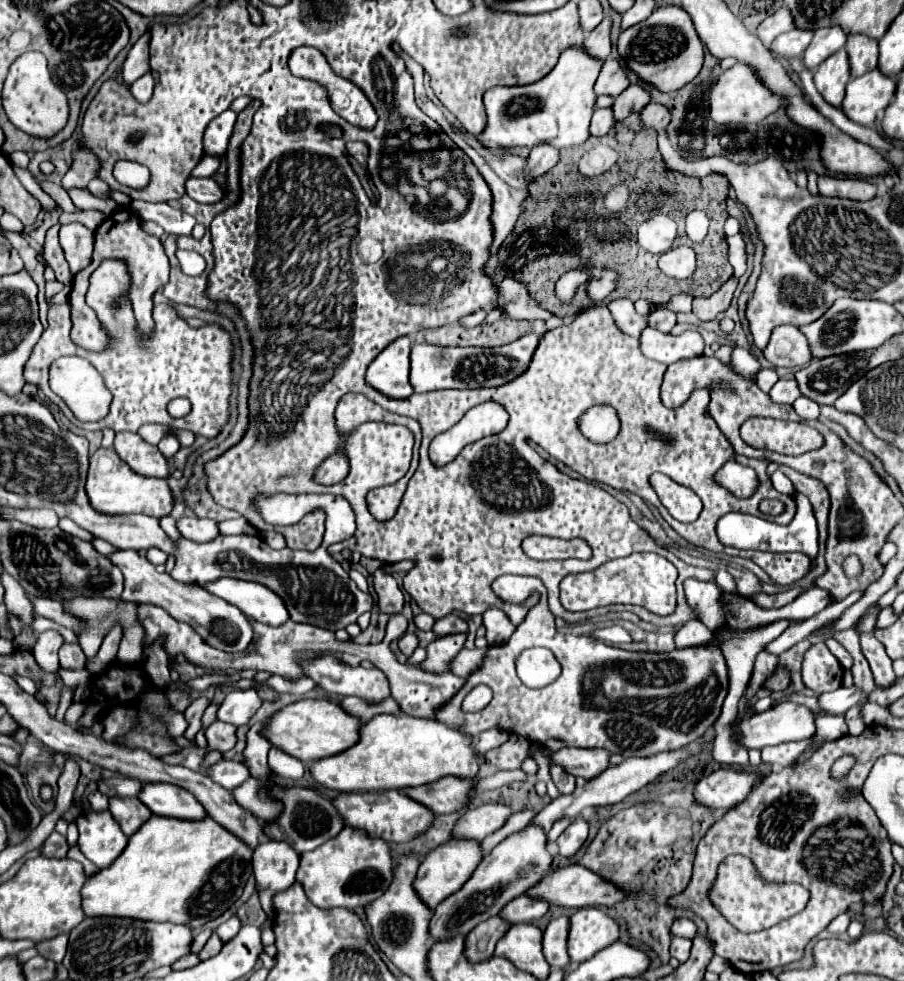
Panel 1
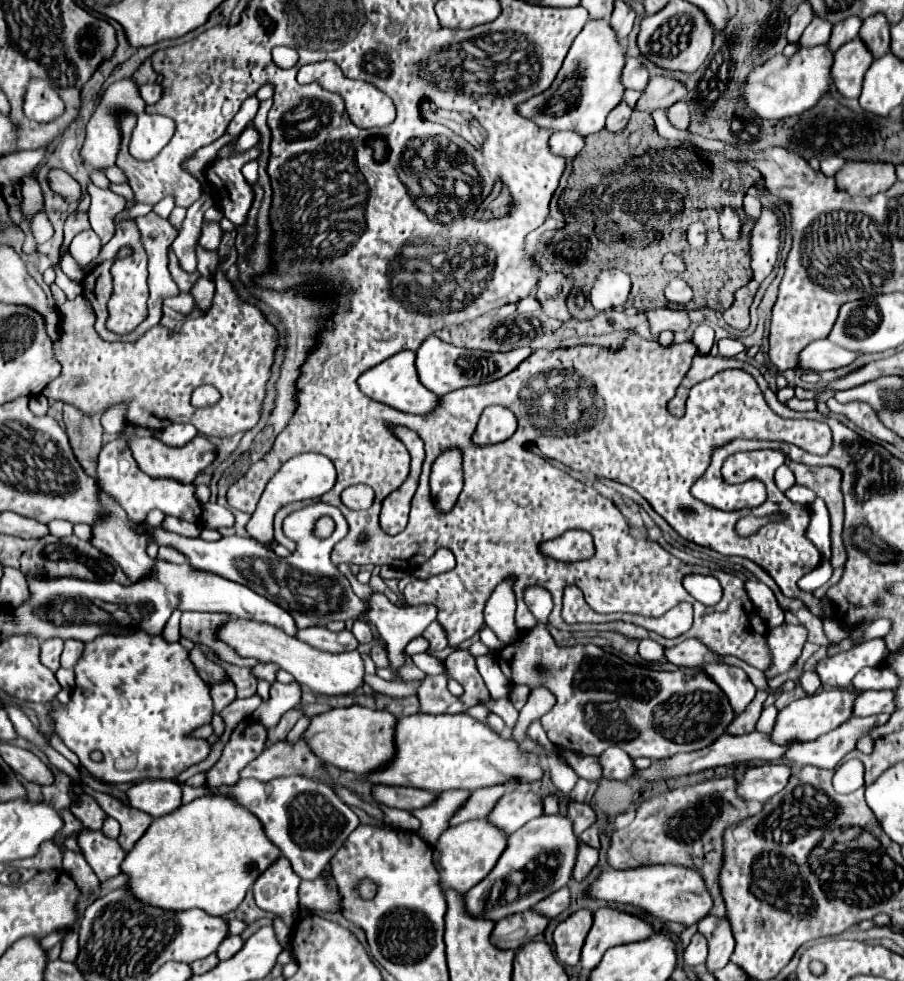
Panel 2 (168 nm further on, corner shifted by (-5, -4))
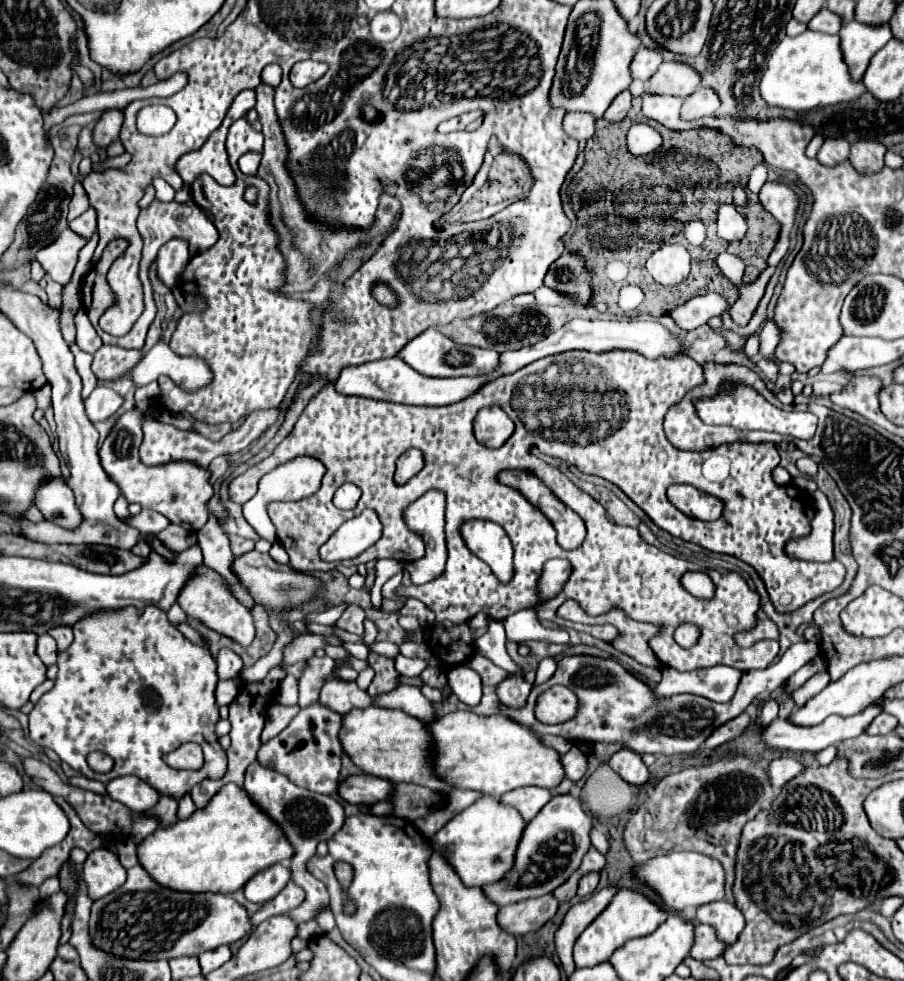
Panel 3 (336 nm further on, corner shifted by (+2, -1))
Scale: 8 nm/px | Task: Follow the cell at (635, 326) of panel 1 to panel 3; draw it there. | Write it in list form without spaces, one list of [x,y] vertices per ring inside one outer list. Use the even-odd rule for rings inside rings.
[[[707,293],[707,295],[693,297],[681,307],[675,307],[669,315],[683,331],[689,331],[699,325],[705,325],[711,317],[721,317],[723,313],[729,311],[729,307],[731,305],[727,303],[727,299],[721,297],[719,293]]]

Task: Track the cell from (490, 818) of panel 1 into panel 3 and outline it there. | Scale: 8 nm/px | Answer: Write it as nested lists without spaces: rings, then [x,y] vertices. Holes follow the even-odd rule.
[[[519,787],[505,793],[501,799],[503,803],[513,805],[523,815],[525,821],[531,821],[543,809],[543,805],[549,803],[551,797],[553,797],[551,791],[543,787]]]

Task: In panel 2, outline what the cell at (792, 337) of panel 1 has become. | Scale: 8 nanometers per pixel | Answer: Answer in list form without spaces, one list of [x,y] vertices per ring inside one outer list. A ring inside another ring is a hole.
[[[814,340],[810,342],[798,356],[798,370],[806,372],[820,372],[820,370],[836,370],[840,366],[850,364],[858,352],[850,352],[840,348],[828,340]]]

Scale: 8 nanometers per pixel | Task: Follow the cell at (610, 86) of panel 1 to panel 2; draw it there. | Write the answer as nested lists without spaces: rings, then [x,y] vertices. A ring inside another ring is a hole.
[[[628,58],[622,68],[622,86],[630,90],[644,90],[648,82],[648,70],[642,68],[638,58]]]

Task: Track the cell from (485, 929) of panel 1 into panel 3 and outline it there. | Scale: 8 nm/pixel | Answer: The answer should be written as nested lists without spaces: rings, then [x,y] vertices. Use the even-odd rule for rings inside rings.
[[[549,893],[547,897],[537,897],[535,901],[519,901],[519,905],[505,905],[499,909],[497,921],[499,925],[513,933],[513,935],[525,935],[539,931],[555,913],[557,913],[559,901]]]

